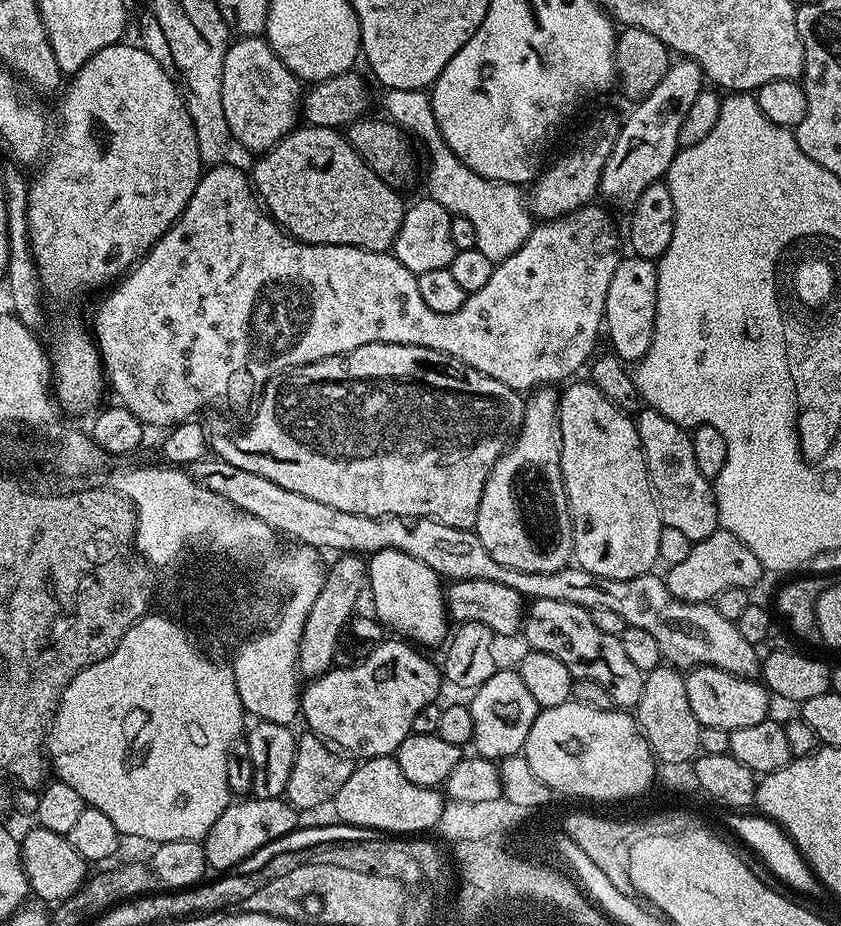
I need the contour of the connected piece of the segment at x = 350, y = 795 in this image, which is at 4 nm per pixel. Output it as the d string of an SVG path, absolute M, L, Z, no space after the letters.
M390 755L360 760L342 790L330 801L330 808L336 811L339 823L370 828L376 834L424 834L427 828L435 829L441 823L446 813L444 804L445 797L437 789L414 786L402 774L395 755Z

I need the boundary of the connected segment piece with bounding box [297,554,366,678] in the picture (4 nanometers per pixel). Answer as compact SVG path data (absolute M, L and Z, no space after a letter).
M340 554L333 564L327 565L322 582L322 590L318 598L314 598L314 606L310 606L310 614L304 623L302 638L297 650L298 672L301 677L315 678L321 672L333 667L336 647L340 644L340 631L357 611L356 603L360 600L360 591L366 588L366 560L360 554Z

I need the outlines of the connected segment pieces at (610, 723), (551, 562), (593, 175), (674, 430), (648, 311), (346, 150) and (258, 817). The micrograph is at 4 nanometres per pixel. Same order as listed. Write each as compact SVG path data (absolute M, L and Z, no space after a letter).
M571 698L562 706L541 708L534 718L534 726L530 726L522 755L530 762L530 770L534 770L553 793L565 792L584 800L628 800L642 795L658 776L657 761L635 715L624 710L594 710L594 706L582 706Z
M541 386L524 402L524 417L514 442L494 462L482 490L482 502L478 506L478 518L474 529L476 536L490 550L494 562L523 572L557 572L569 567L572 554L572 519L568 513L568 495L562 482L560 465L560 397L552 386Z
M612 116L586 125L576 145L569 152L562 153L545 172L543 169L537 175L526 192L526 203L533 217L541 221L554 220L557 216L576 212L583 204L593 203L600 190L600 171L606 166L606 158L610 158L610 150L614 150L620 125L621 121Z
M645 407L643 411L635 417L636 429L648 467L648 480L660 508L661 525L686 534L693 542L710 538L710 534L718 531L720 523L716 493L710 481L698 470L691 435L682 426L670 422L670 418L658 414L658 410Z
M635 254L625 255L610 278L610 290L606 290L602 325L606 338L608 334L608 340L612 343L611 351L618 359L639 362L644 357L654 334L657 298L656 264Z
M297 126L292 131L287 132L285 136L278 141L274 147L268 151L259 153L255 157L256 165L250 168L250 179L253 189L263 207L269 216L284 229L290 236L297 240L303 240L305 244L341 244L342 246L354 246L355 248L365 248L371 252L387 252L396 241L398 230L402 226L402 218L406 207L405 201L400 201L401 193L392 185L386 183L354 149L352 143L348 141L347 135L343 131L335 128L314 128L311 126Z
M240 798L237 800L240 800L237 804L236 801L229 803L228 808L222 810L218 822L214 822L214 826L202 841L209 869L235 869L247 856L254 854L262 846L266 846L266 842L274 842L298 827L297 809L293 808L287 799Z

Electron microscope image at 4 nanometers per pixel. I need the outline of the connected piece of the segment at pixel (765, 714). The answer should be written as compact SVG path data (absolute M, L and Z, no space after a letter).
M704 664L700 668L691 669L684 676L684 680L690 707L701 729L721 728L721 733L727 734L769 719L770 693L763 683L757 682L755 679L735 676L726 670L718 670L714 666Z

